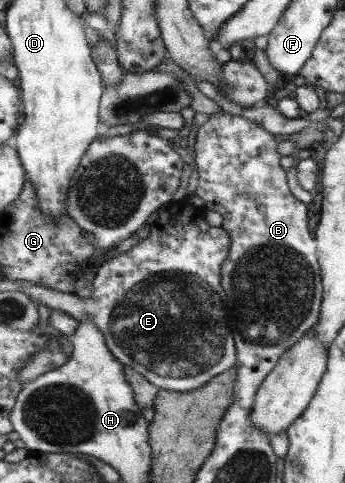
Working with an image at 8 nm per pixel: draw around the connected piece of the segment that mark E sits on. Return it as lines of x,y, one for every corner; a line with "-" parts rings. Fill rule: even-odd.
188,198
172,201
148,227
148,238
98,268
92,280
92,296
87,300
30,281
18,283
20,292
28,294
37,306
42,304
49,310
64,312
78,322
92,322
101,329
110,352
159,389
174,392
196,390
214,376
234,367
237,352
228,324
229,296
221,284
221,267
231,250
231,236
224,228
212,228
204,218
207,210
194,210
195,205
197,202

